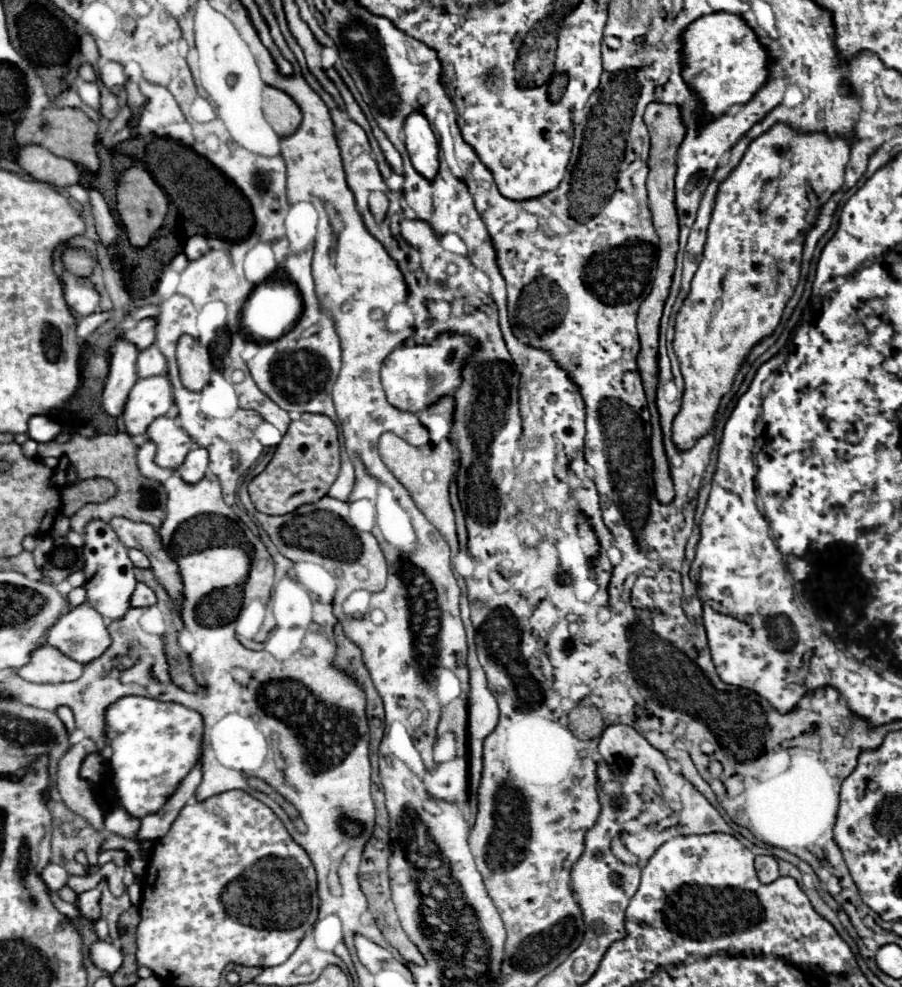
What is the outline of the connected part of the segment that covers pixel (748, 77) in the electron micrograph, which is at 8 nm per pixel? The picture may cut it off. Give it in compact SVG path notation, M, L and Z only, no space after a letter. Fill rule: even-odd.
M711 13L689 23L681 33L681 59L681 77L703 105L699 127L725 115L729 107L747 103L767 81L769 57L759 45L757 35L733 13Z

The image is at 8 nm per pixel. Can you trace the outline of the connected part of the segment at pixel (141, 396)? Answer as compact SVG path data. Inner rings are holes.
M165 375L139 379L131 389L123 409L123 421L127 433L131 437L143 435L157 417L163 417L167 413L171 405L173 405L173 395L169 379Z

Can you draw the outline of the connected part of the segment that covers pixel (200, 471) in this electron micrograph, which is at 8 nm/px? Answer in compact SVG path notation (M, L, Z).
M193 447L189 451L189 455L185 457L183 465L179 467L179 475L185 483L199 483L205 473L207 473L207 463L209 463L209 455L203 447Z

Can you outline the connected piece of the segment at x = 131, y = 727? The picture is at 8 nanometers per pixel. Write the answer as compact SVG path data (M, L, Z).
M125 695L111 703L105 709L105 739L113 749L113 755L108 760L109 779L121 807L137 819L153 815L161 811L167 799L177 791L185 775L197 765L201 759L201 745L203 745L203 717L187 709L179 703L163 703L149 697L139 695Z

